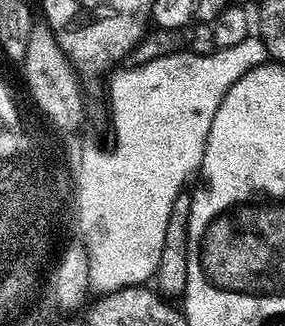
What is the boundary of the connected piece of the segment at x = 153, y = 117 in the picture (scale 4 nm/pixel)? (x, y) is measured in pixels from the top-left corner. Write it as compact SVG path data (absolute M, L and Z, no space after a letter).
M250 37L246 41L238 41L238 45L221 47L209 55L199 55L191 49L184 51L172 51L169 55L160 55L157 59L148 59L141 67L128 67L125 71L117 70L112 79L112 125L116 129L116 148L113 146L105 154L90 156L83 162L83 174L80 175L80 204L75 214L80 217L80 223L84 226L82 242L88 250L88 264L90 275L100 275L100 279L90 279L90 287L94 292L97 287L114 287L117 291L127 287L139 287L147 284L155 276L158 270L158 261L162 261L162 249L166 241L166 225L170 221L170 213L174 209L174 201L185 190L184 182L192 174L201 170L204 162L204 150L210 133L210 125L214 121L214 115L218 113L218 107L226 97L226 93L234 84L242 78L246 72L255 67L261 67L269 58L267 47L259 37Z

